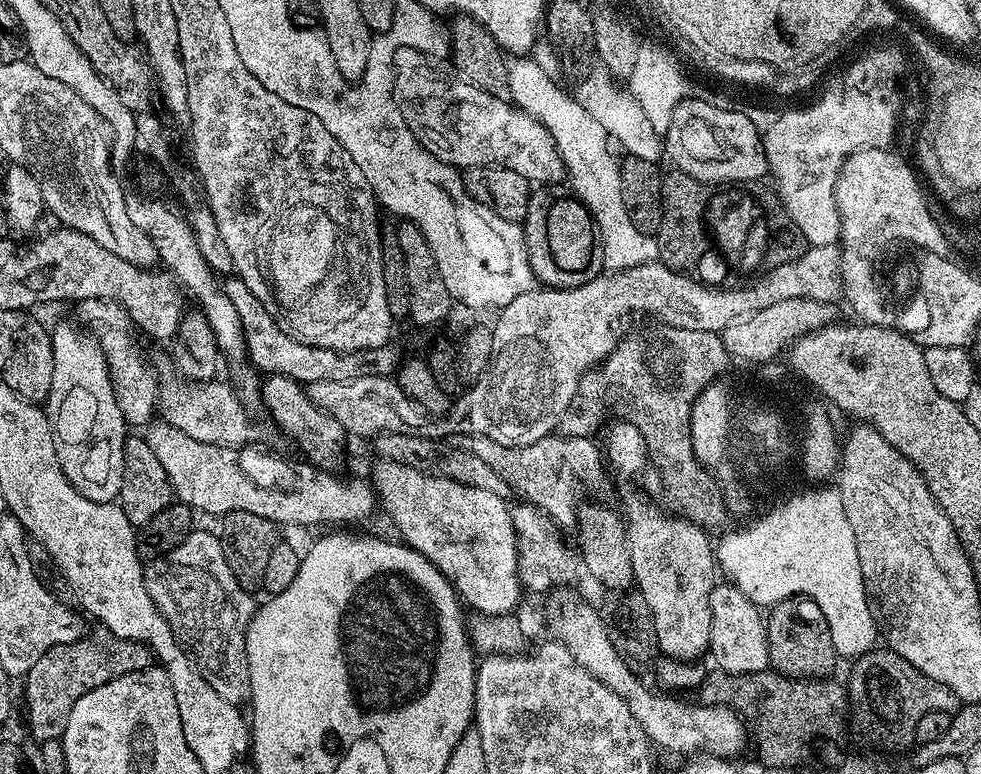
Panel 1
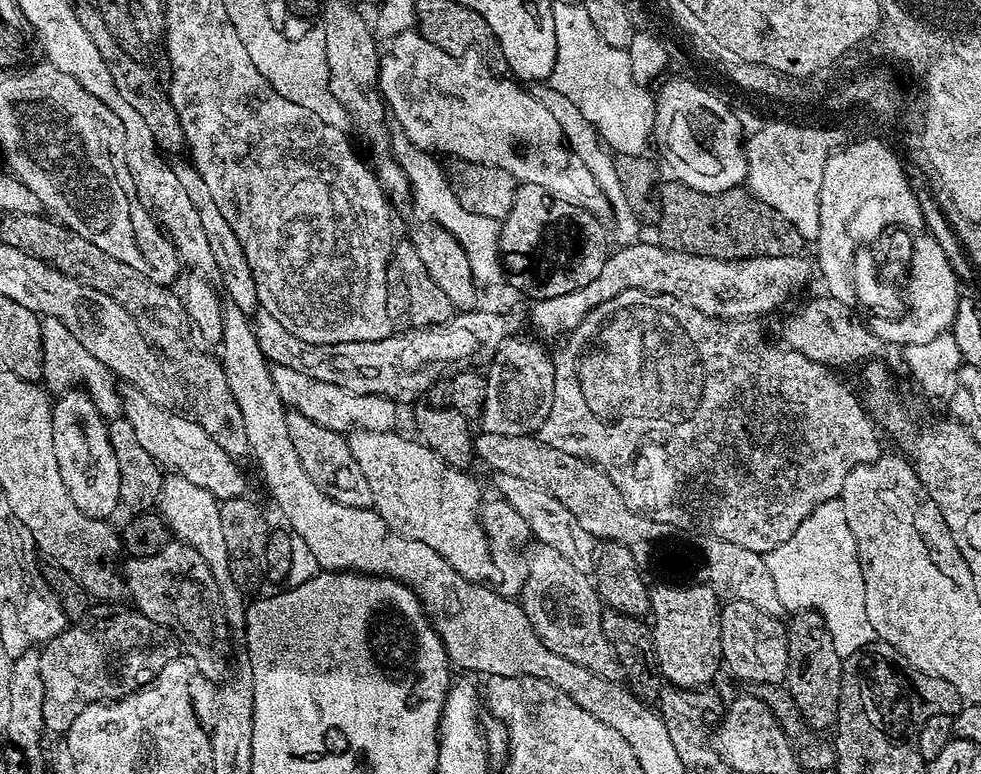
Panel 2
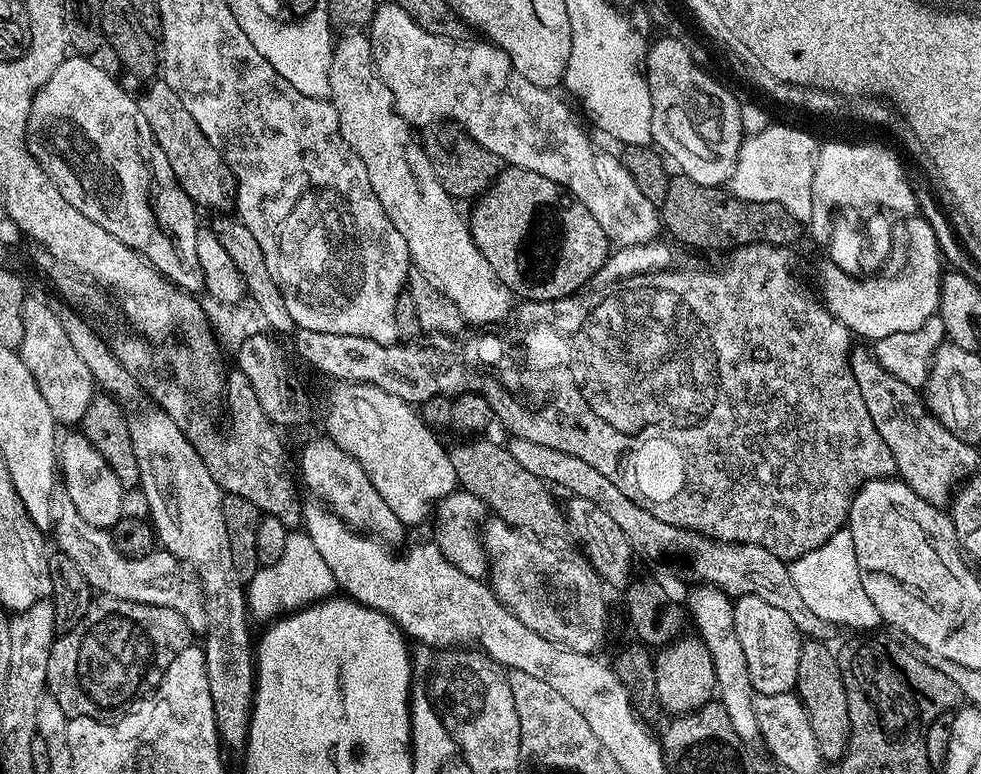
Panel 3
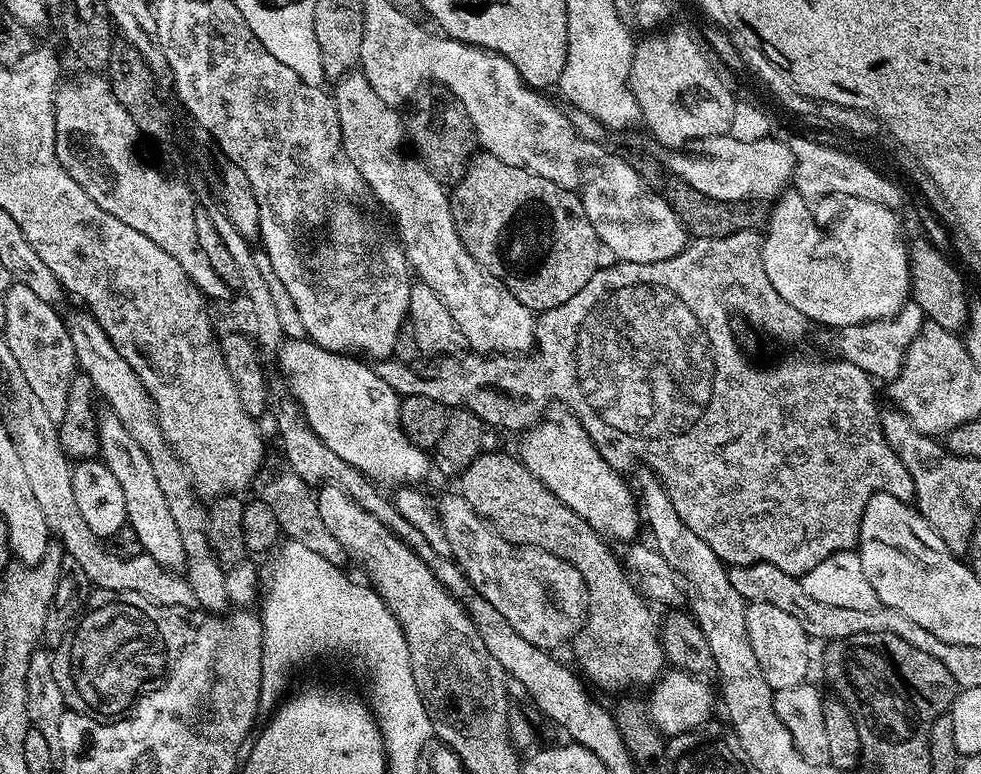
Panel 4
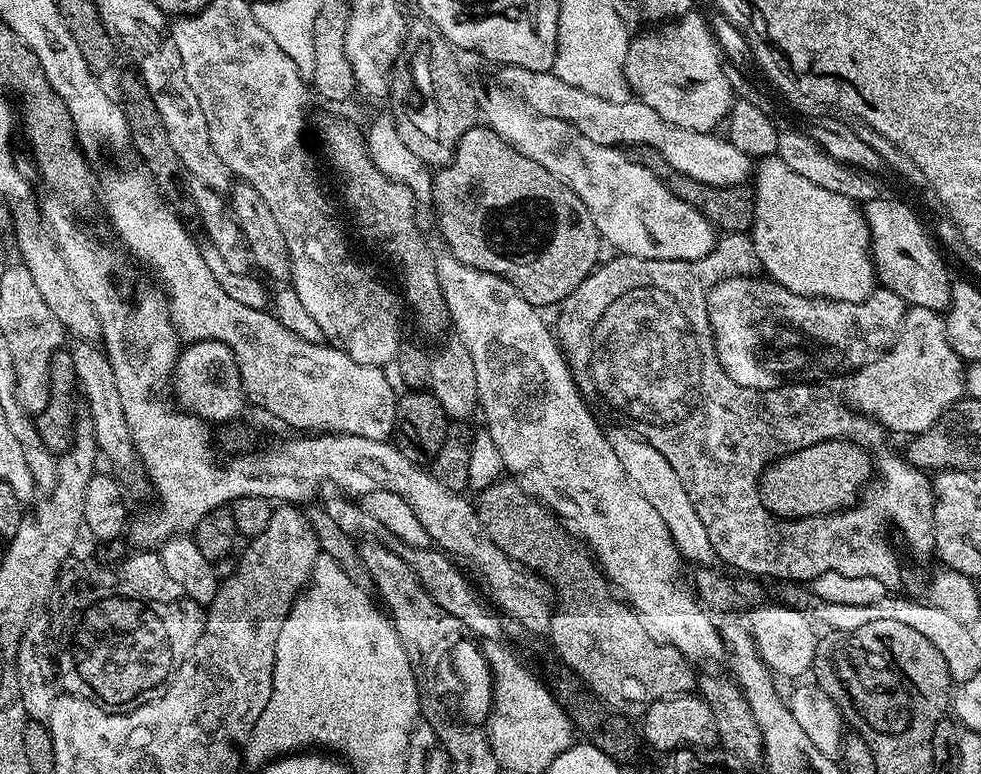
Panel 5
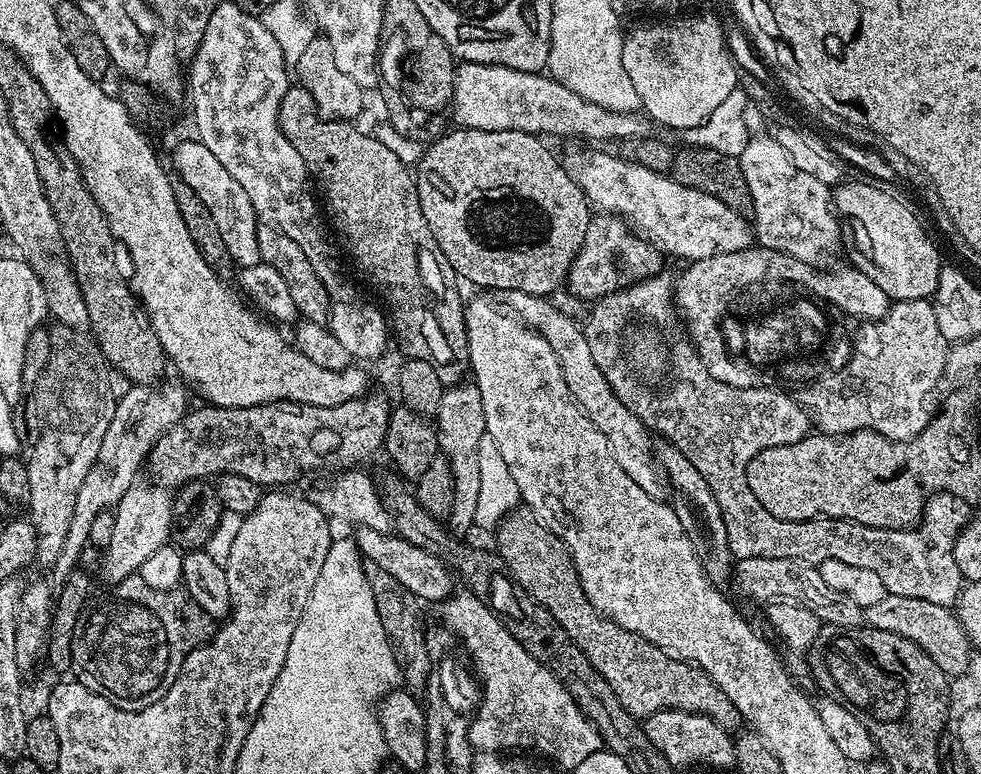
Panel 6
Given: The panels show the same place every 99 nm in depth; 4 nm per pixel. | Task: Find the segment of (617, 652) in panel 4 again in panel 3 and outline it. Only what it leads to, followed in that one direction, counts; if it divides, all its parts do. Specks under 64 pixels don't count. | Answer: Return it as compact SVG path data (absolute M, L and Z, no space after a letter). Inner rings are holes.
M468 438L465 444L456 444L449 454L450 470L461 489L476 495L493 517L505 520L512 528L519 528L537 538L552 538L562 528L561 509L552 505L549 485L528 470L522 470L508 453L507 447L491 444L484 438Z

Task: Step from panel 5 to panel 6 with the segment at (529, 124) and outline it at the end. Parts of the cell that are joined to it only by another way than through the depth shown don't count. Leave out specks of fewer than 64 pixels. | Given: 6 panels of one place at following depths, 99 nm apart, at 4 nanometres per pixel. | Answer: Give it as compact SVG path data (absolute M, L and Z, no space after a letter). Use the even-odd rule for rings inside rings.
M572 152L562 160L564 169L578 182L584 191L584 197L593 209L604 214L615 214L628 221L629 225L654 248L659 248L665 257L681 256L684 262L710 258L727 252L737 252L746 246L750 236L750 224L726 202L714 198L705 192L686 188L672 179L671 175L646 170L646 166L636 163L631 158L623 160L620 156L611 156L608 152Z

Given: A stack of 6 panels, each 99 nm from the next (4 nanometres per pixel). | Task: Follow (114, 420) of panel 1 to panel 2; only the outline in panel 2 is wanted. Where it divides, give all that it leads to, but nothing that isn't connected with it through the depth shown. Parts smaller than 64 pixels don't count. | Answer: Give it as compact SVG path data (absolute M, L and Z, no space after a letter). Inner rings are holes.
M75 388L53 403L52 425L54 454L70 498L88 517L109 519L120 506L121 475L118 474L118 458L110 444L107 421L94 406L91 396Z

